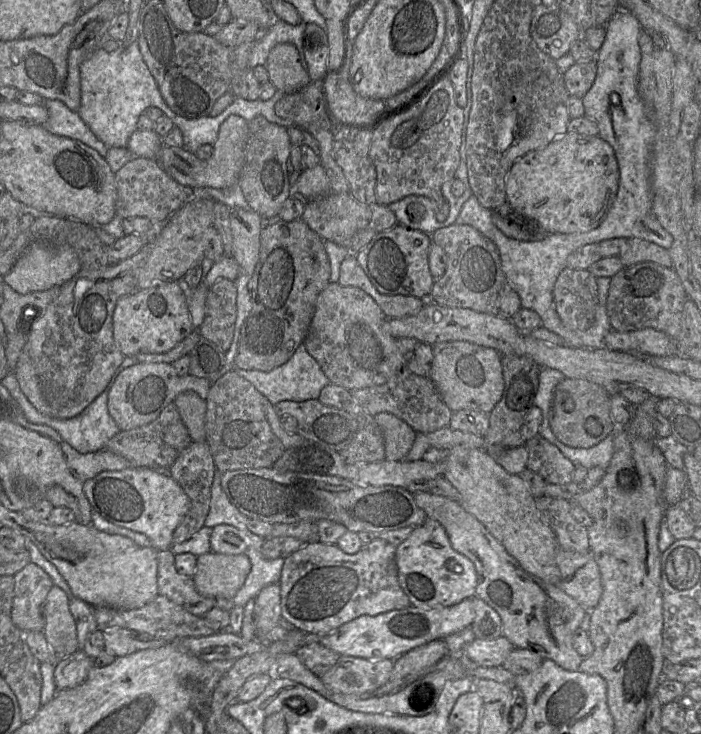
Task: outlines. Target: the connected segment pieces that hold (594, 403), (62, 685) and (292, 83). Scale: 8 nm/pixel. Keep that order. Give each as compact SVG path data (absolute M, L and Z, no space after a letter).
M564 377L556 385L548 420L556 438L565 445L575 448L593 447L616 430L610 413L609 394L602 386L584 379Z
M77 649L66 658L58 660L53 673L57 690L71 689L80 685L93 666L94 660L88 657L83 649Z
M279 43L274 46L265 67L269 80L283 94L296 92L311 82L305 61L302 63L300 53L292 43Z

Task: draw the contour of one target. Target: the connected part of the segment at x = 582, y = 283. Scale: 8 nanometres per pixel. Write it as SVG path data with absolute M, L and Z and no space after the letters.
M566 267L555 283L553 298L563 325L571 331L586 331L594 322L598 304L596 277L588 269Z

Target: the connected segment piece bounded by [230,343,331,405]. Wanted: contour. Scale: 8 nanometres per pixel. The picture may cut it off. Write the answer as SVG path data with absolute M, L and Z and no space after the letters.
M304 343L299 345L287 362L271 371L242 370L236 367L230 371L235 371L250 382L273 405L286 400L301 402L318 399L321 390L331 383L315 359L308 353Z

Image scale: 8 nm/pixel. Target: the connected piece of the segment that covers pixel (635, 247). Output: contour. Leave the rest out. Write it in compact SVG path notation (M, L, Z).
M640 238L626 239L618 257L624 267L645 261L672 267L672 259L668 249Z

